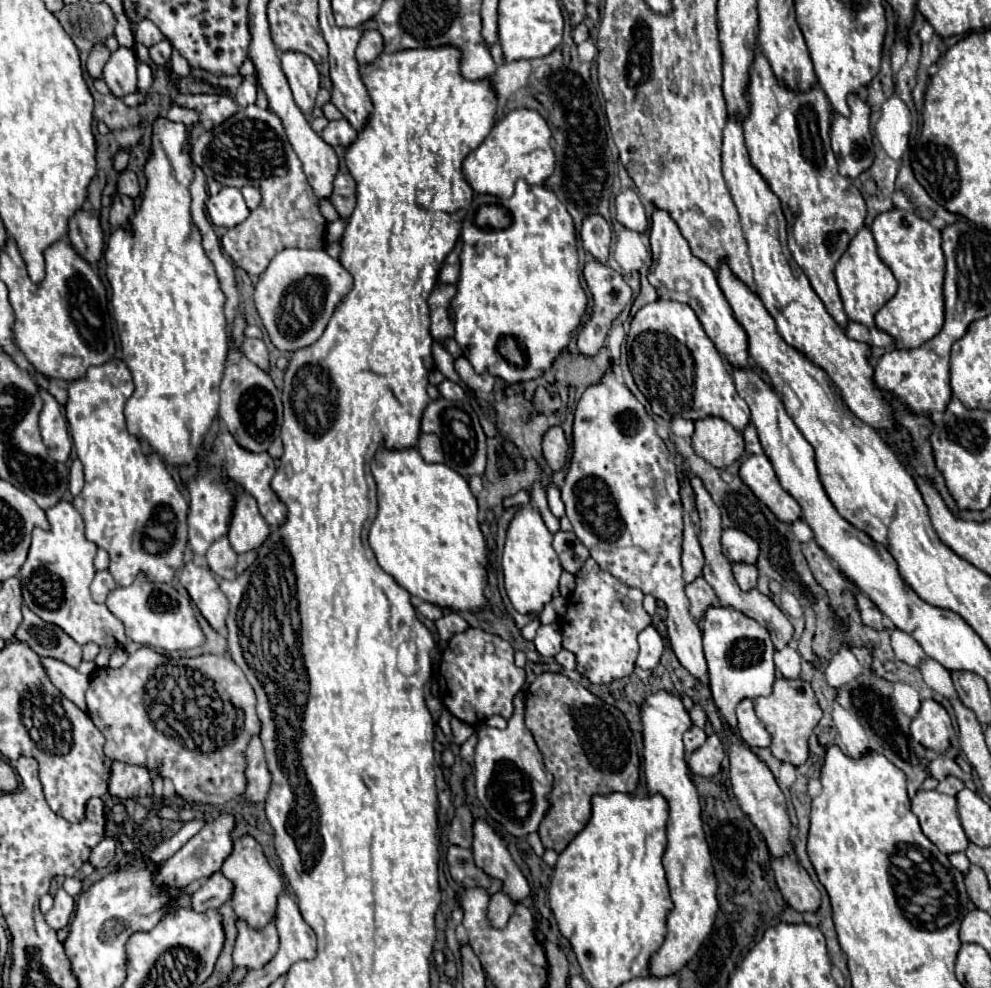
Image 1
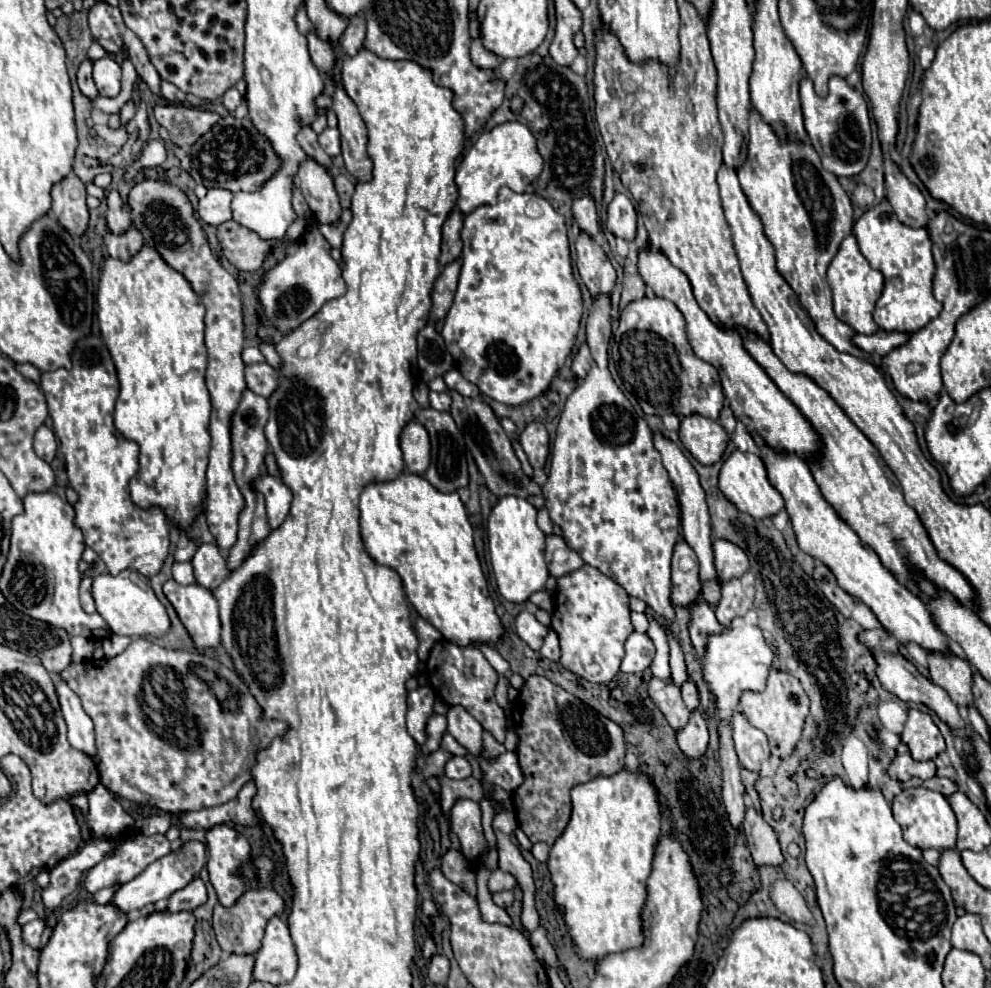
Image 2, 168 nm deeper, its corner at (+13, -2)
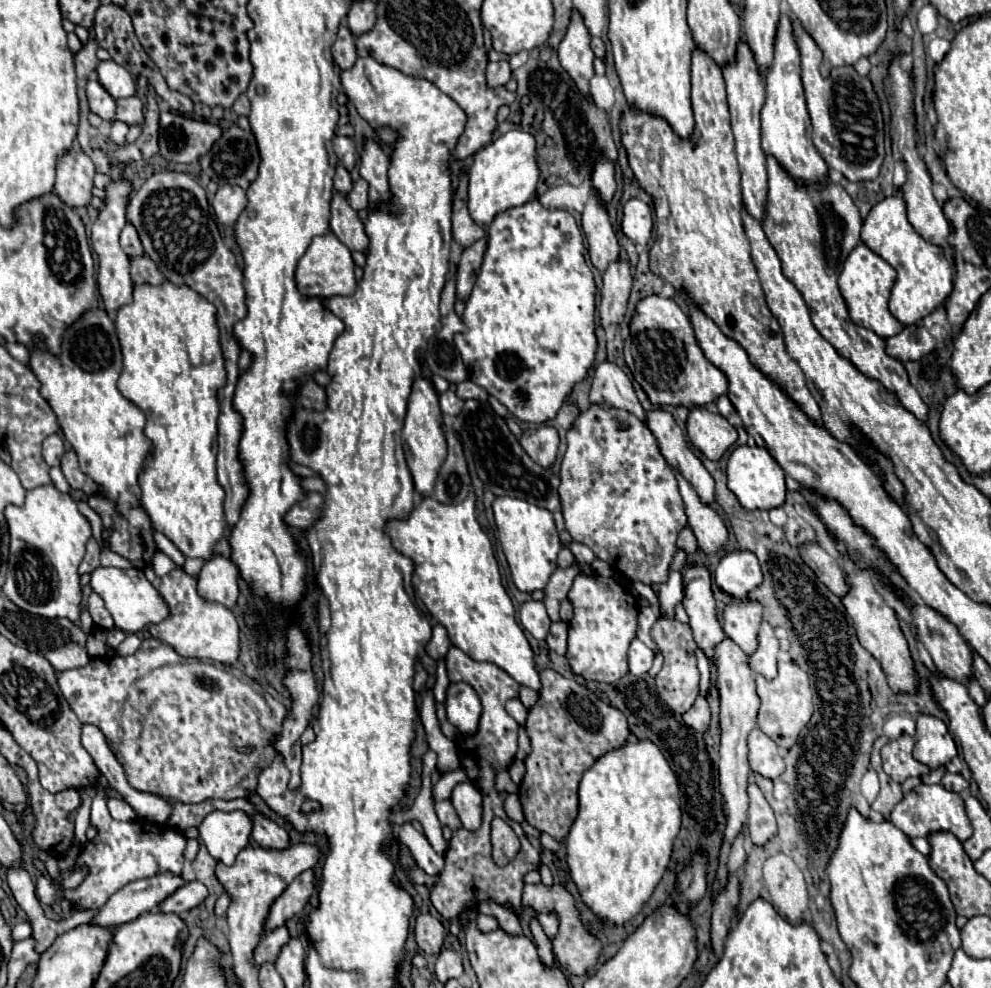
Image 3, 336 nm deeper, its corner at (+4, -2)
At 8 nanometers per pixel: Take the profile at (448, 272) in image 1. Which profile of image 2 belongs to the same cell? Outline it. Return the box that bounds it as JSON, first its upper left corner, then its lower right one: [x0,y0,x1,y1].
[440,209,464,267]

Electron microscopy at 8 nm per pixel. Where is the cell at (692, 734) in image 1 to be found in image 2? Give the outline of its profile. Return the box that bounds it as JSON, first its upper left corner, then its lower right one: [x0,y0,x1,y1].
[648,677,690,729]

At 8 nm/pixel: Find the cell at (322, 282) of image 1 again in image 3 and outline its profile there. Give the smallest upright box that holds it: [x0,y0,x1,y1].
[295,233,357,299]

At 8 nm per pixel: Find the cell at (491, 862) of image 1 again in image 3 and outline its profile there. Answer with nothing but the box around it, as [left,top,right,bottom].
[451,783,483,831]

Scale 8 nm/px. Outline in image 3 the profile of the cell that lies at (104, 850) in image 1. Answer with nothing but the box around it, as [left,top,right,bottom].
[107,797,137,821]

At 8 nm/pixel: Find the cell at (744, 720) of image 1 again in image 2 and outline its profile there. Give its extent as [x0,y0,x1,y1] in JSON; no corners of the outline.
[732,713,770,771]

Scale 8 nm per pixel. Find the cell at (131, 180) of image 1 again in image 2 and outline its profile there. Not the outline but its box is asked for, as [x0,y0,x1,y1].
[106,191,132,235]

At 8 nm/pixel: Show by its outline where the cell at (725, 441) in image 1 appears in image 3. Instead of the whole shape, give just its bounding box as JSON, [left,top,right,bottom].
[687,407,737,461]

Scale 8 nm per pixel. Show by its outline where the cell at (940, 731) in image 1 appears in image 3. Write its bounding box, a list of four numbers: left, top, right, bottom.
[913,715,957,769]

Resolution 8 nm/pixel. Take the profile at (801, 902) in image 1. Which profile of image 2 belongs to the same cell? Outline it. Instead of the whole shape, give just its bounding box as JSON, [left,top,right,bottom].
[744,809,784,865]

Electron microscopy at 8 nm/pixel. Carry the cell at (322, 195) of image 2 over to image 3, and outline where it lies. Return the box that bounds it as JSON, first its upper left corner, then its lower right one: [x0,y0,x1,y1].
[331,191,367,253]

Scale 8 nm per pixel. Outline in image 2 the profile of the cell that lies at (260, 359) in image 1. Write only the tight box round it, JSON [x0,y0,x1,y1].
[246,363,278,399]

